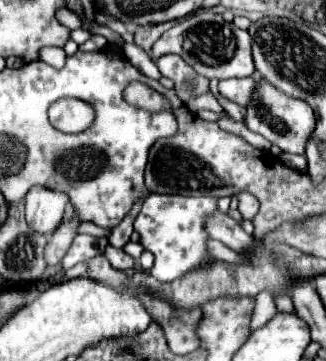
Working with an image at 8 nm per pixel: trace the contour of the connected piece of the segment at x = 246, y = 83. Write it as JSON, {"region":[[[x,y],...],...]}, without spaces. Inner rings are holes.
{"region":[[[229,78],[229,80],[221,80],[217,86],[219,94],[227,100],[233,100],[241,106],[247,104],[251,92],[255,90],[255,80],[253,78]]]}

